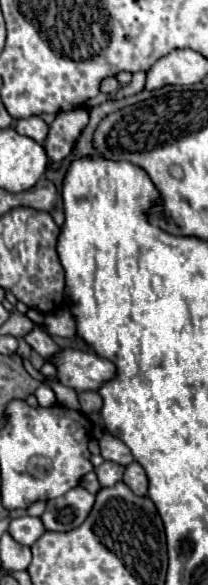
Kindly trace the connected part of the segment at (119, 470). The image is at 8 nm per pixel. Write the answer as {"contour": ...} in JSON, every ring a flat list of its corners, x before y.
{"contour":[[103,462,103,464,95,470,101,488,115,486,115,484,123,478,123,470,125,470,125,468,119,466,119,464,115,464,115,462]]}

